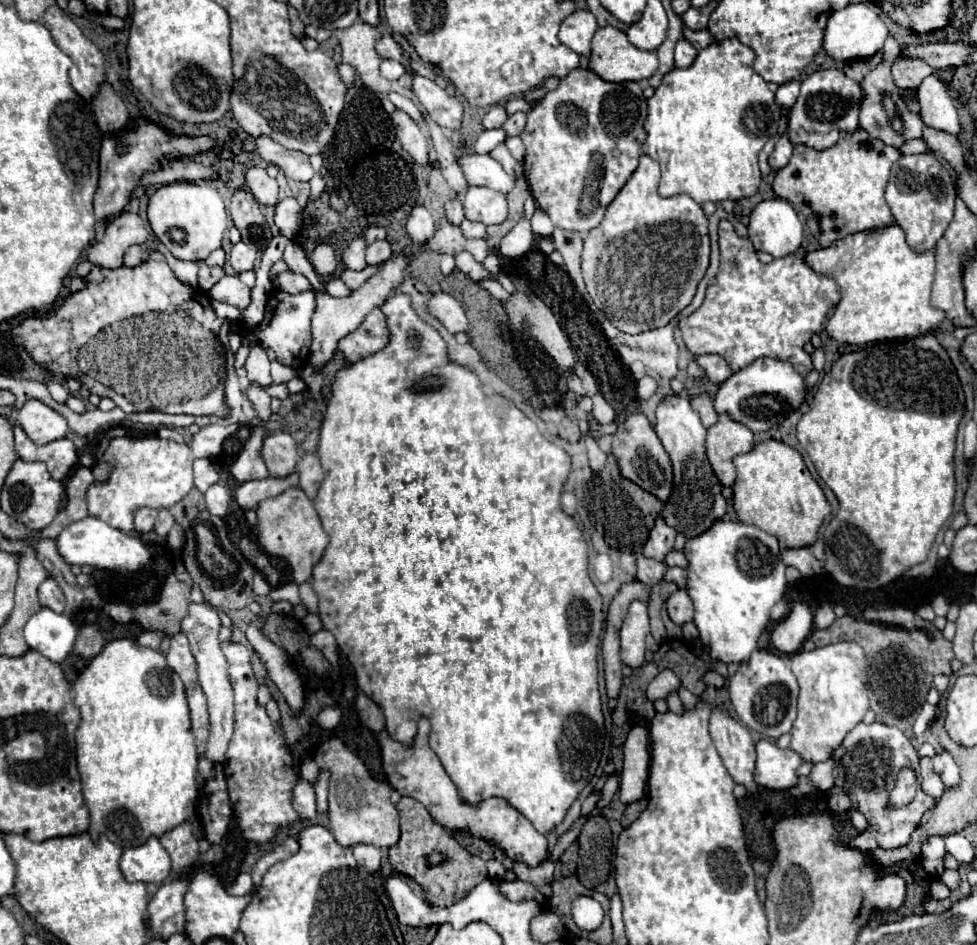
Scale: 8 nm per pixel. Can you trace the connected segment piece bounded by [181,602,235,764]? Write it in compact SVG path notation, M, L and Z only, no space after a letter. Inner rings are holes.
M189 604L189 614L183 618L181 622L181 632L189 638L191 644L191 652L195 656L197 662L197 674L199 674L199 684L207 696L207 706L209 706L209 740L207 740L207 760L213 764L223 764L225 762L225 752L233 734L233 720L235 720L235 712L233 712L233 688L227 676L227 660L223 656L223 652L219 650L219 616L217 610L207 604Z

